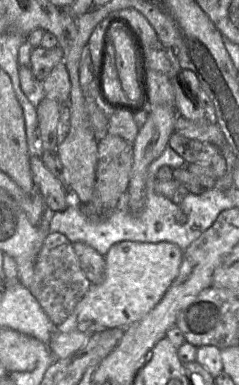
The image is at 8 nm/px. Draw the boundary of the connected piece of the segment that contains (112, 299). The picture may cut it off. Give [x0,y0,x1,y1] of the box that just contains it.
[55,241,184,334]

